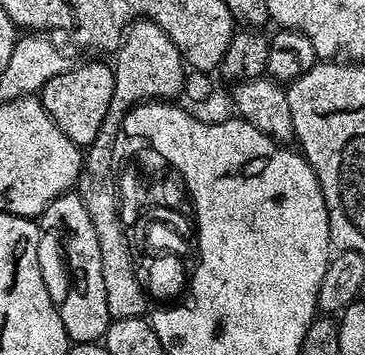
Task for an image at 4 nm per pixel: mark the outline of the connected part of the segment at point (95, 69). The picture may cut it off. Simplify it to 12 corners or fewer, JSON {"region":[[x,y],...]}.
{"region":[[72,66],[42,88],[46,113],[89,146],[110,109],[114,69]]}

